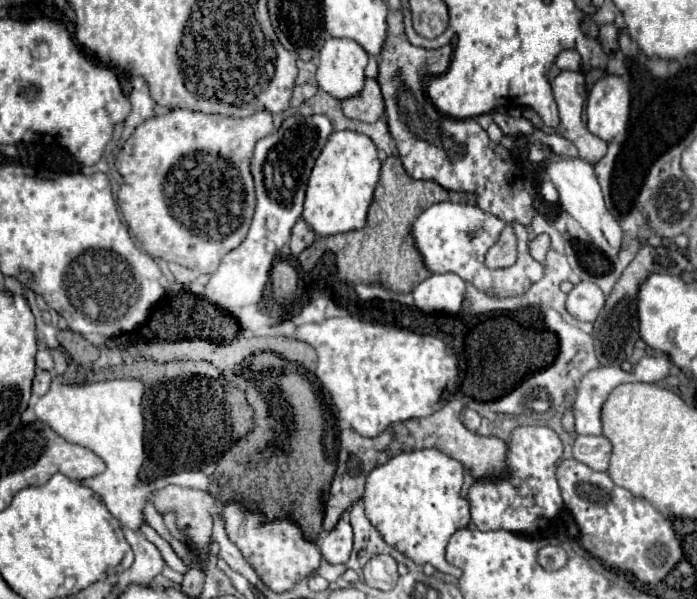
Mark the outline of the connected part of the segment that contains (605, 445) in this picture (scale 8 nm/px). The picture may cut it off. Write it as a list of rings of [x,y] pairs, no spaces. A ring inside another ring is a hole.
[[[578,436],[574,440],[572,450],[574,450],[574,458],[576,460],[584,462],[592,470],[600,470],[602,472],[602,470],[608,468],[612,444],[604,436]]]

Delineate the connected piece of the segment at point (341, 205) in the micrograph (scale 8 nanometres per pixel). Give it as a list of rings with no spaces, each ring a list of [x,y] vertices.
[[[334,130],[308,178],[306,200],[300,218],[312,228],[316,236],[334,236],[340,232],[364,228],[378,176],[380,160],[376,154],[376,144],[364,134]]]

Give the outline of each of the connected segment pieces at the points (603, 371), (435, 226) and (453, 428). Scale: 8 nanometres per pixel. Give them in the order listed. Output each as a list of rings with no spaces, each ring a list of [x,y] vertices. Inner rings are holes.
[[[600,366],[584,376],[572,406],[578,434],[602,434],[602,404],[616,386],[626,382],[634,382],[634,374],[618,366]]]
[[[438,202],[426,208],[416,222],[412,224],[410,232],[414,238],[414,246],[420,252],[424,266],[432,274],[444,274],[444,272],[454,272],[462,280],[472,282],[476,290],[484,294],[492,294],[494,298],[508,298],[508,296],[518,296],[524,294],[534,282],[538,282],[544,276],[544,264],[536,262],[530,252],[528,252],[528,232],[526,226],[520,222],[514,222],[514,234],[518,238],[518,260],[510,268],[500,268],[500,270],[490,270],[484,264],[484,256],[490,246],[496,244],[500,232],[504,230],[506,222],[496,218],[494,214],[488,214],[480,210],[478,206],[470,204],[454,204],[454,202]]]
[[[454,394],[452,400],[448,400],[438,412],[426,418],[414,418],[408,422],[400,422],[398,426],[392,428],[392,442],[390,442],[390,452],[406,452],[406,450],[418,450],[418,448],[436,448],[458,462],[464,464],[466,470],[474,478],[484,478],[484,476],[500,476],[504,472],[506,464],[506,442],[502,442],[496,436],[480,436],[476,432],[470,432],[462,422],[460,422],[460,412],[464,408],[462,394]]]

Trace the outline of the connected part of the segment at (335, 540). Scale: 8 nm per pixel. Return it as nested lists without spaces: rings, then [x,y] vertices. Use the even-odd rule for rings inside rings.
[[[340,518],[334,530],[320,540],[320,552],[328,564],[344,564],[352,552],[352,526],[348,518]]]

